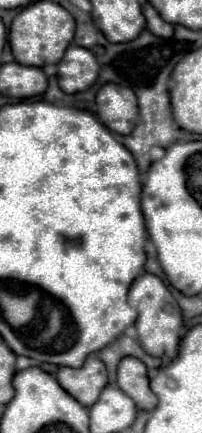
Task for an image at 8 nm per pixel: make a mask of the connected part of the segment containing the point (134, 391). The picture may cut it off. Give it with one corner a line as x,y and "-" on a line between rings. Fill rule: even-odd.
124,357
118,365
118,387
134,399
142,411
152,411
158,405
158,397
150,391
146,365
136,357

